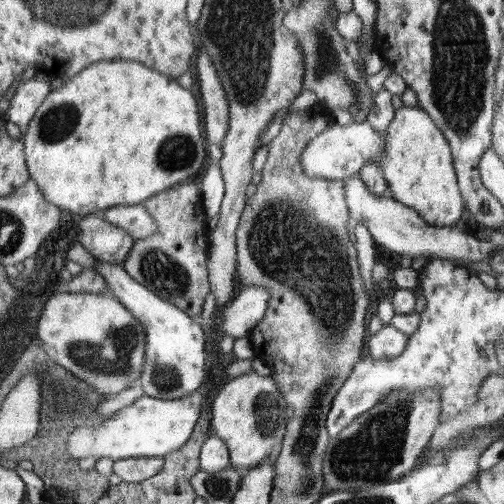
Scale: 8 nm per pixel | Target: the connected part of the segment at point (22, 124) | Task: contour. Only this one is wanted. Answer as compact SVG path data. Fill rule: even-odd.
M35 78L21 82L17 86L15 96L9 100L9 108L5 112L5 118L9 120L9 124L13 124L19 130L19 134L25 134L31 118L35 116L37 108L43 104L43 100L49 96L53 86L55 84L39 82Z

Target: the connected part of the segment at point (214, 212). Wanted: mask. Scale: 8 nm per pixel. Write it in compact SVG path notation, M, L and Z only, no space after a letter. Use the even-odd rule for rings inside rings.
M211 162L201 178L201 206L209 220L209 230L215 228L219 218L219 206L223 200L223 180L221 180L221 166Z

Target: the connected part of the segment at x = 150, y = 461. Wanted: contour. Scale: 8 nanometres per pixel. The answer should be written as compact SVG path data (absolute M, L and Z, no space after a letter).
M125 458L113 462L113 472L123 482L145 482L149 478L155 478L165 466L163 458Z

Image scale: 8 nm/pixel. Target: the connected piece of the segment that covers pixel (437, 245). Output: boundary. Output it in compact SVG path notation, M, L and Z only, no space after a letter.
M359 178L343 180L341 184L343 184L347 210L349 210L349 220L353 222L353 226L363 224L373 244L381 246L383 250L395 256L417 260L417 262L443 260L443 258L461 260L461 262L483 262L491 254L493 246L489 242L479 242L455 228L431 228L411 208L405 208L387 196L381 196L381 198L371 196Z

